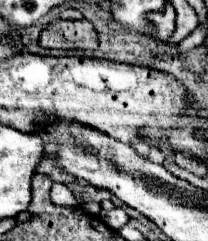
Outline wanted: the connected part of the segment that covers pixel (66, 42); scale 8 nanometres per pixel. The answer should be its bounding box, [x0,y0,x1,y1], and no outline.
[38,18,98,50]

